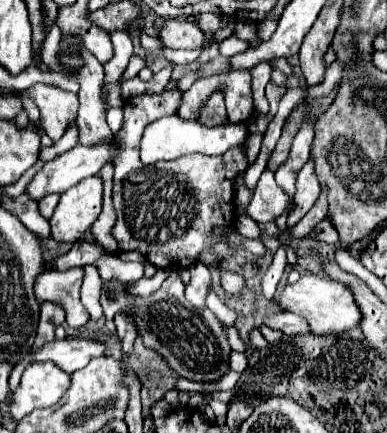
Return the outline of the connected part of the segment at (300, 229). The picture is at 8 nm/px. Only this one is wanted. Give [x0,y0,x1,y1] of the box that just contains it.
[287,189,328,239]

